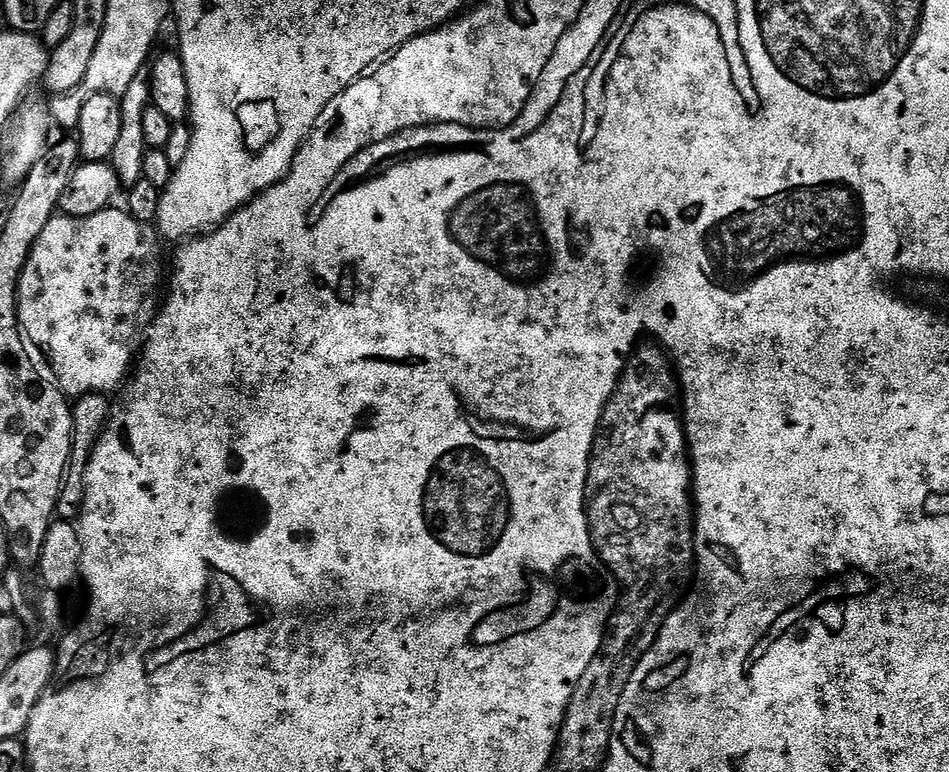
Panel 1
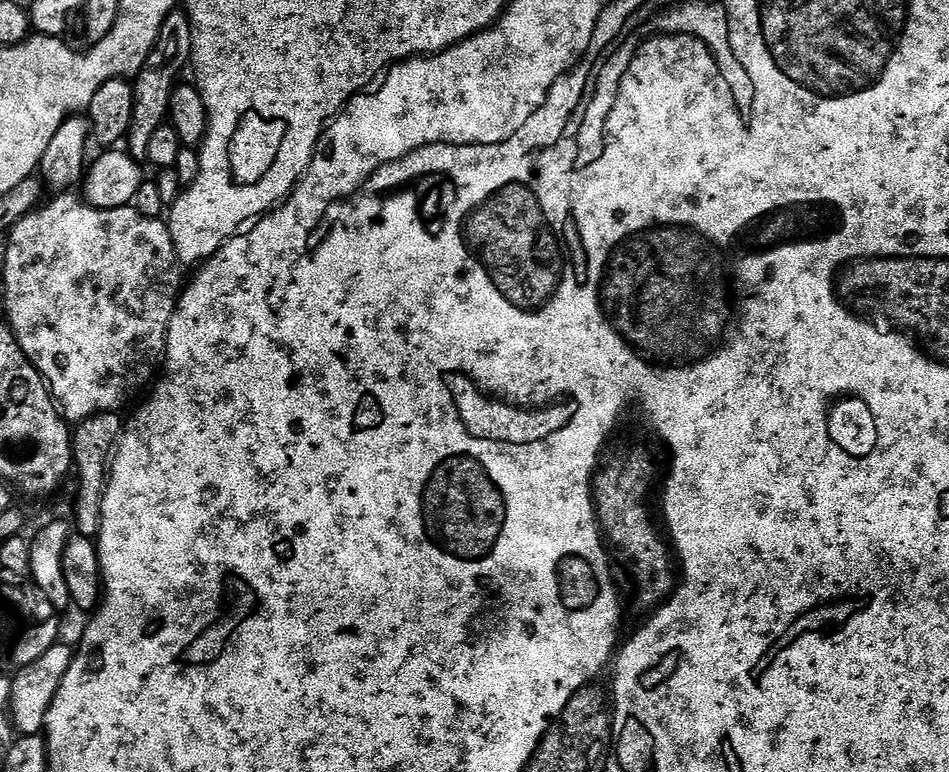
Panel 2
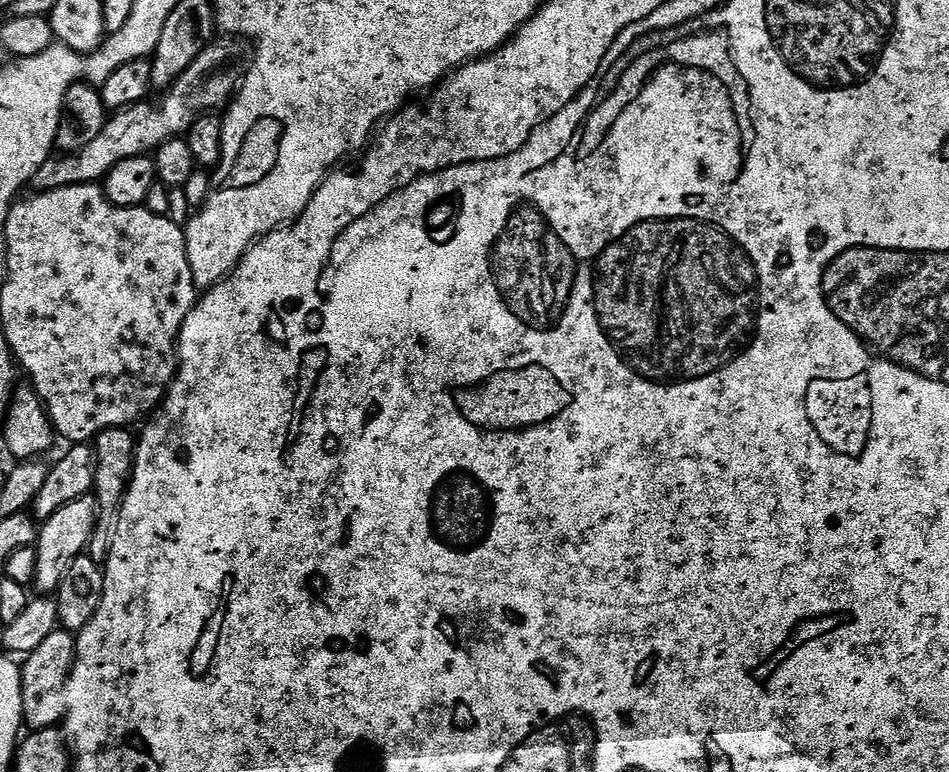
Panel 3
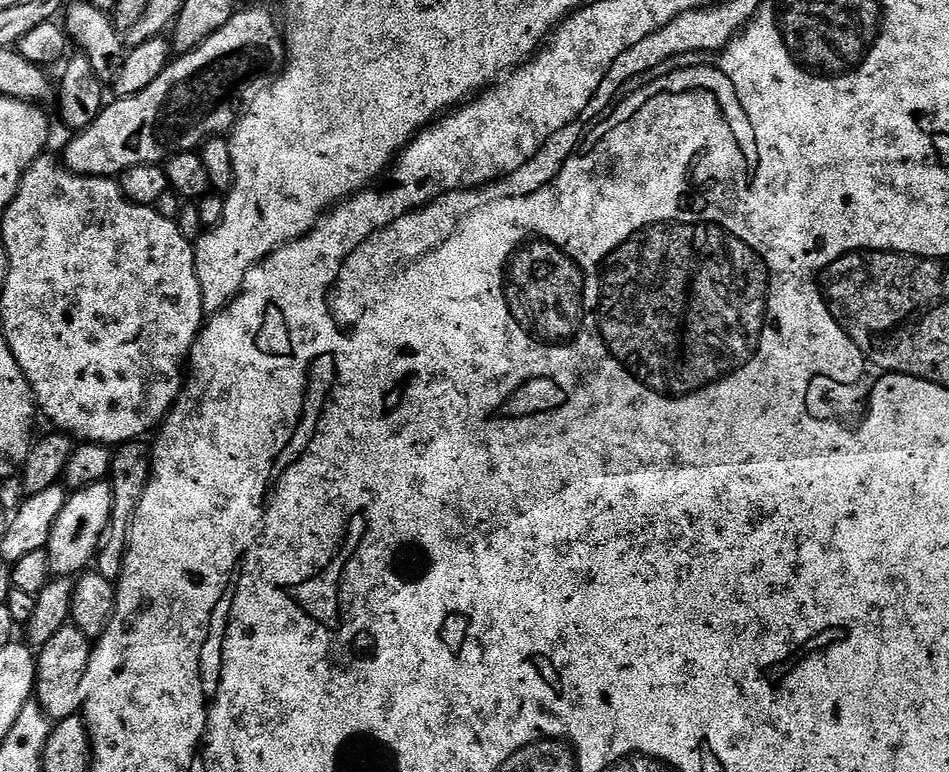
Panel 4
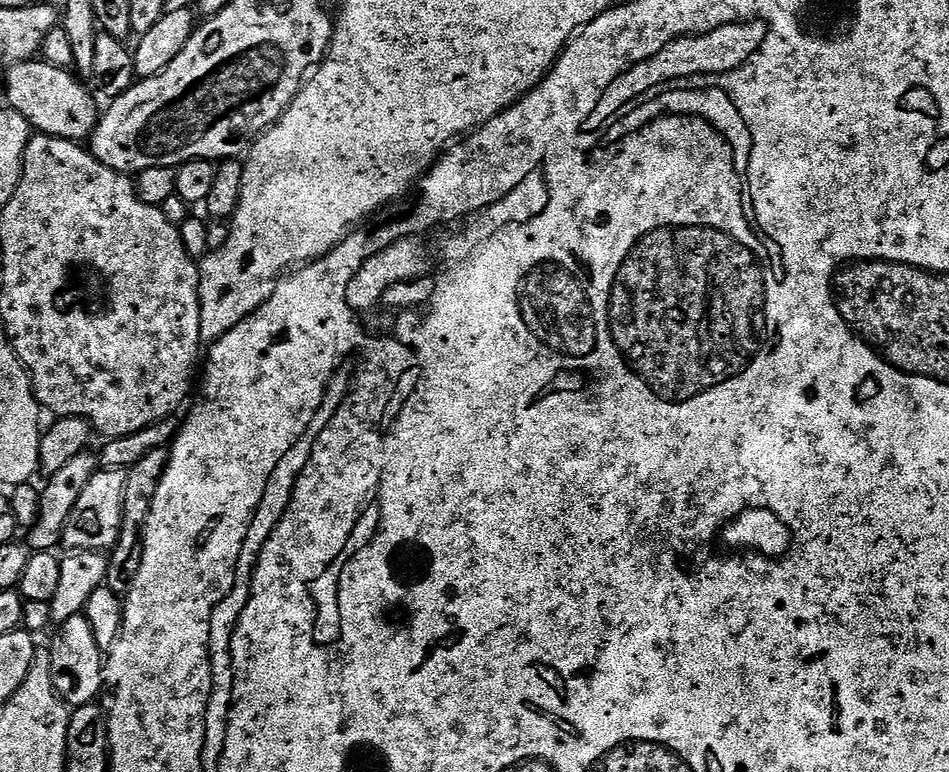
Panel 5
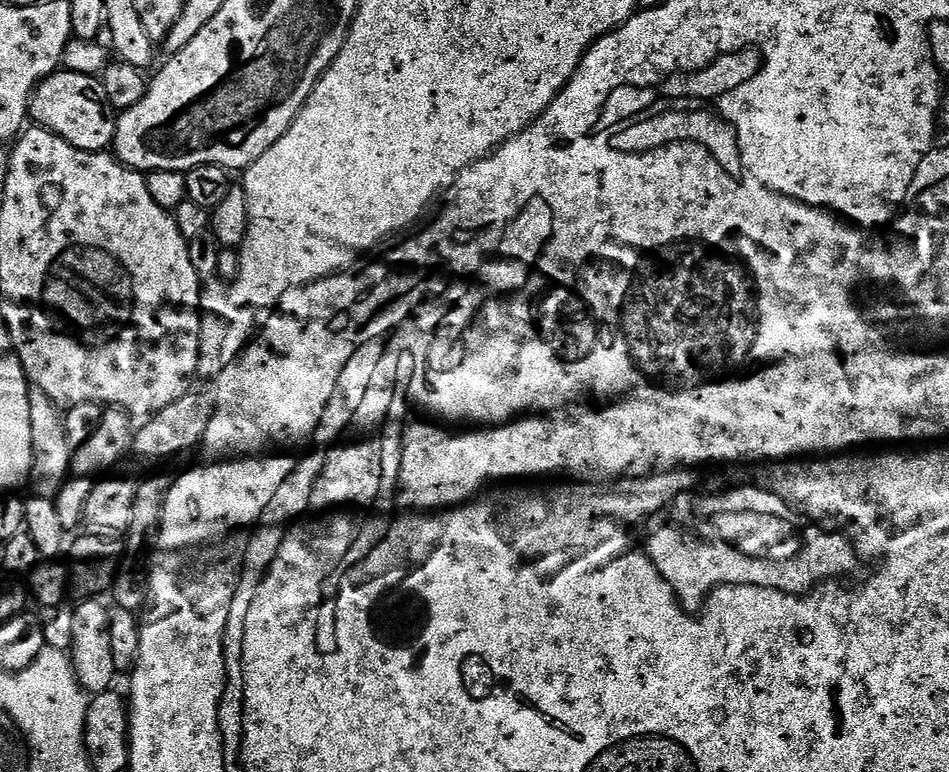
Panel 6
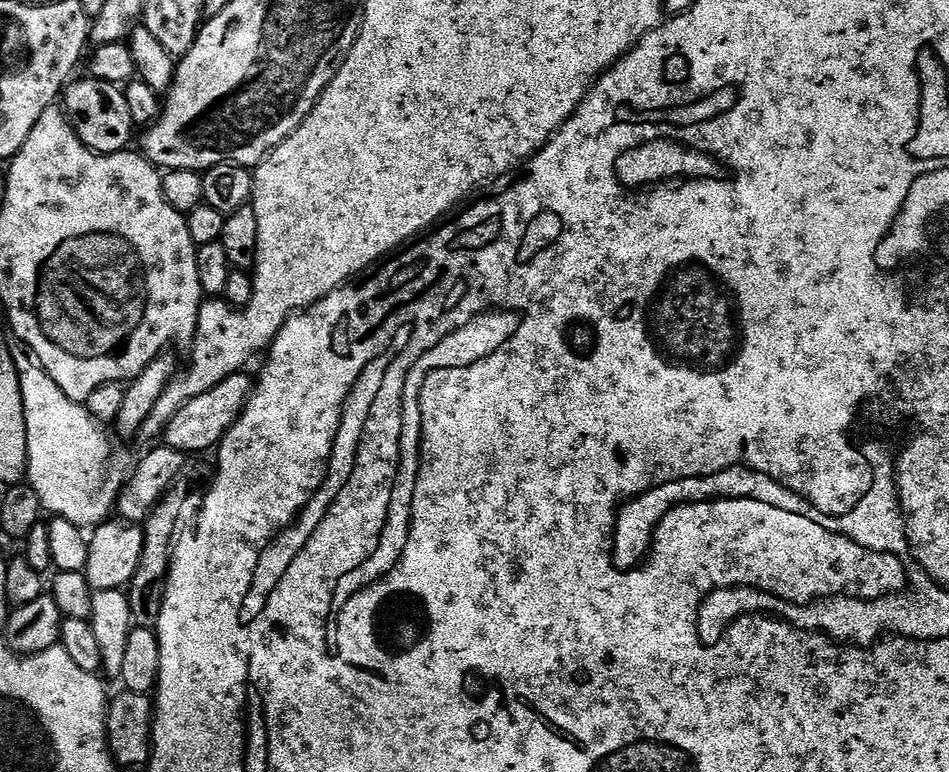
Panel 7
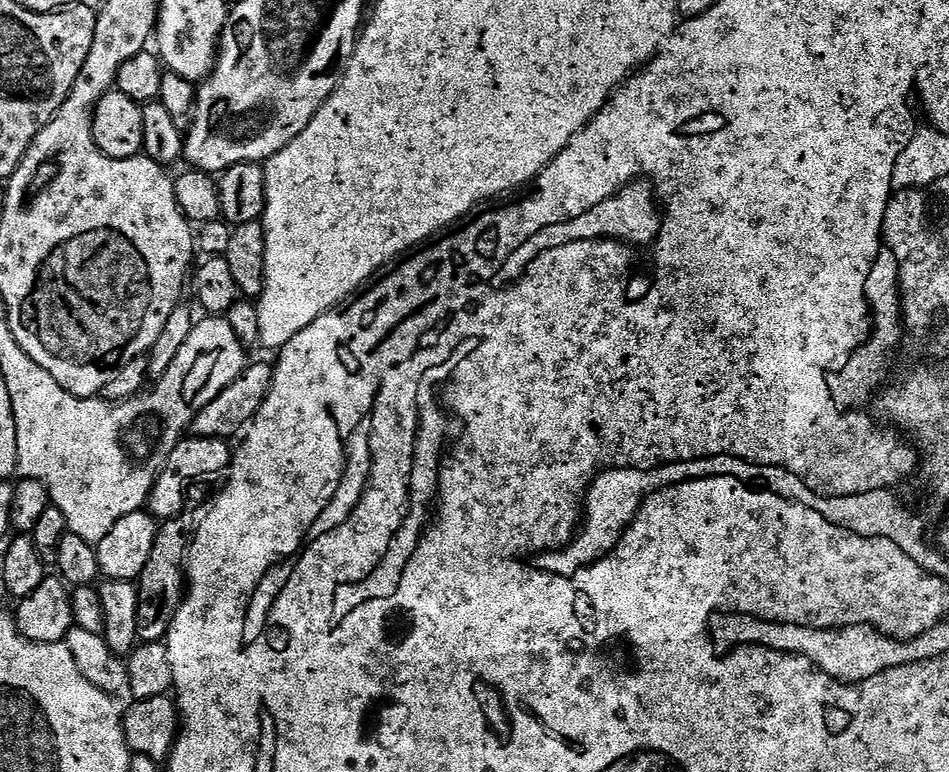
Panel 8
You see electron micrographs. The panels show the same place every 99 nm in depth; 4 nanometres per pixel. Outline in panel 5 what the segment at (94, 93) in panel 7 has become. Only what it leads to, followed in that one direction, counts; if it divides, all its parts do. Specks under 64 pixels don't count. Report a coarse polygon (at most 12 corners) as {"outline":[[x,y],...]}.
{"outline":[[33,58],[4,76],[7,107],[77,142],[102,112],[69,69]]}

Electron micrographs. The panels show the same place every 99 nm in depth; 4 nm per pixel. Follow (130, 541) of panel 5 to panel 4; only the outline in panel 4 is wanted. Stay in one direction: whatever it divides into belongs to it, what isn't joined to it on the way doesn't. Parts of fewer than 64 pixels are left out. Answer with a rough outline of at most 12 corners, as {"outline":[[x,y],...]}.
{"outline":[[143,439],[112,452],[112,521],[94,568],[119,580],[128,528],[148,479],[152,449]]}

